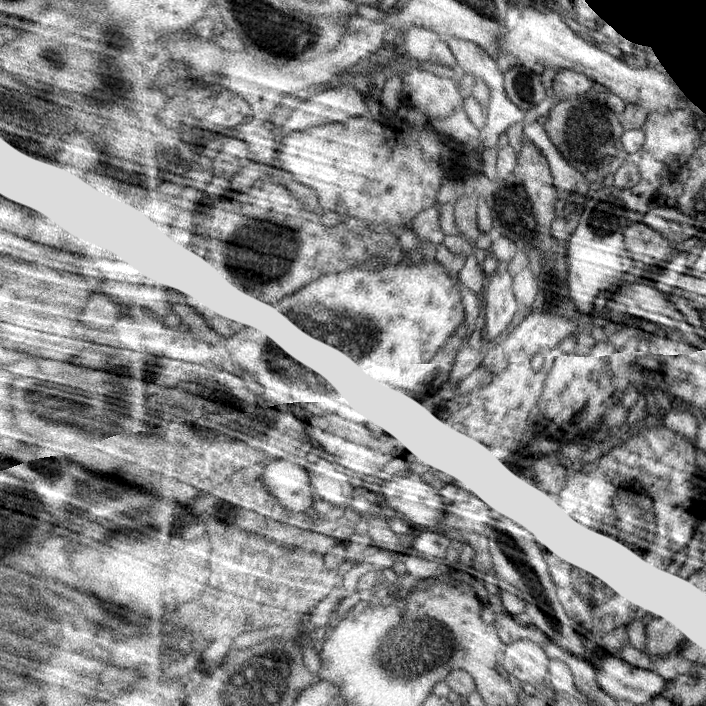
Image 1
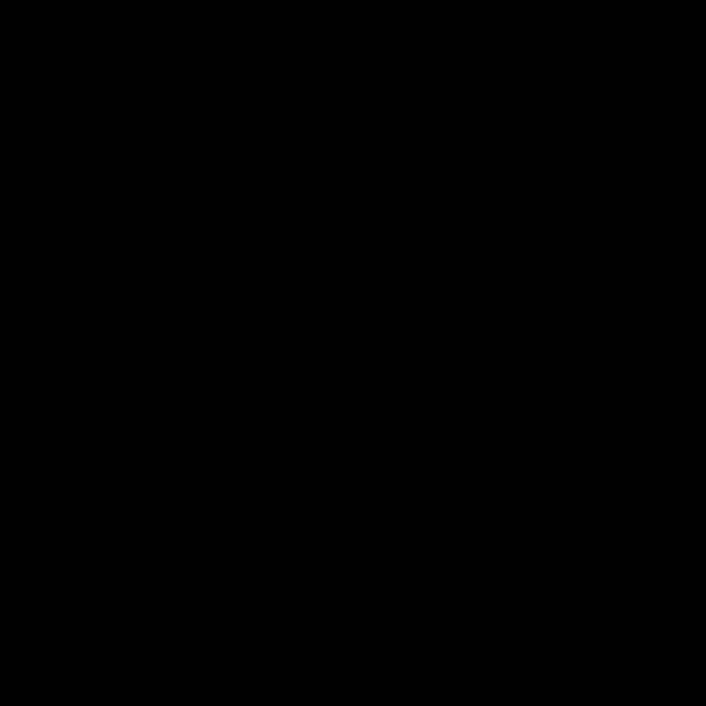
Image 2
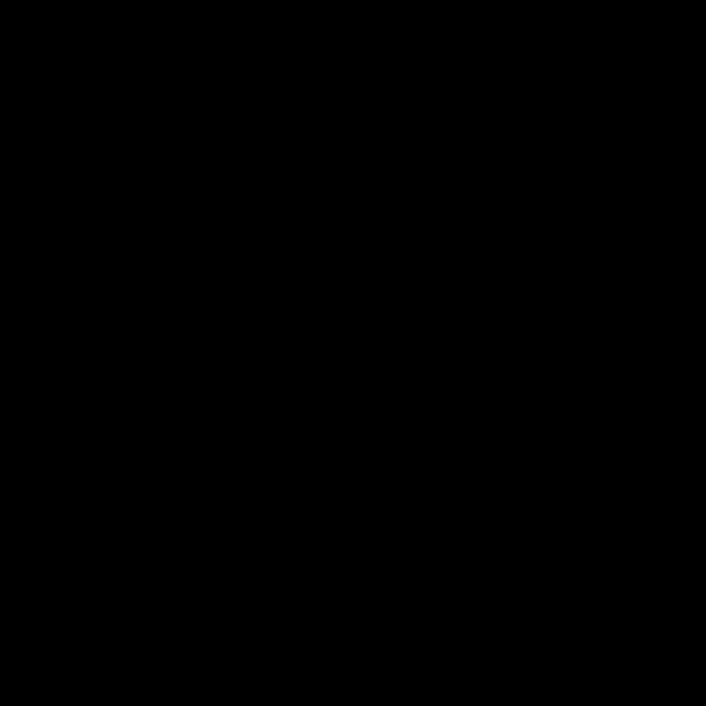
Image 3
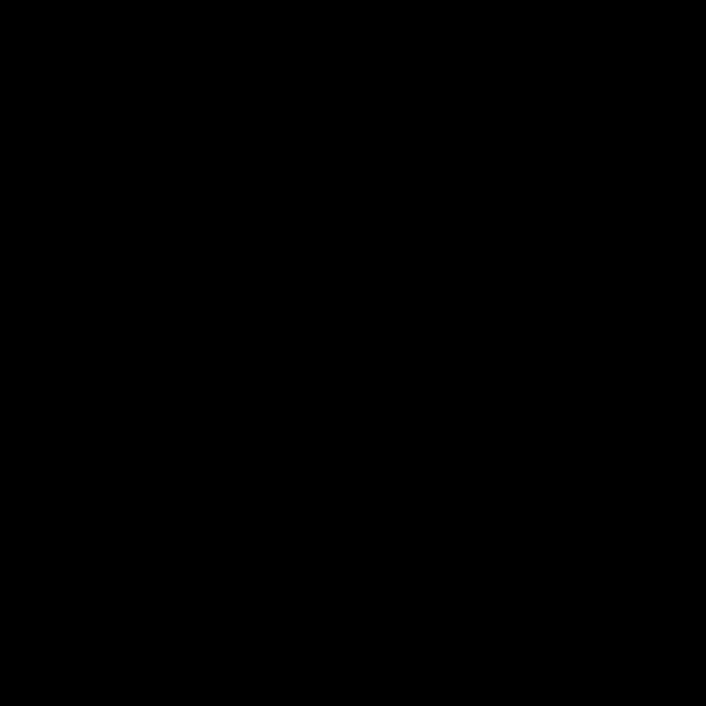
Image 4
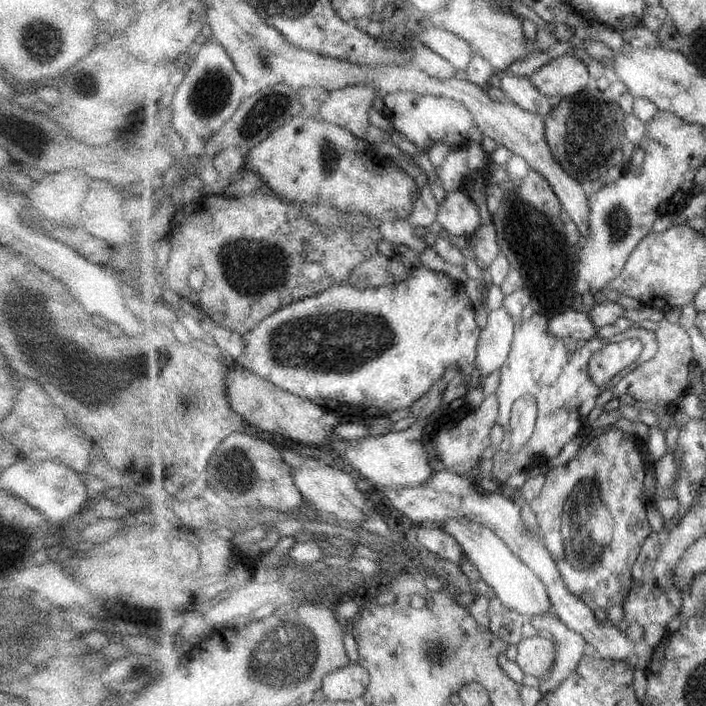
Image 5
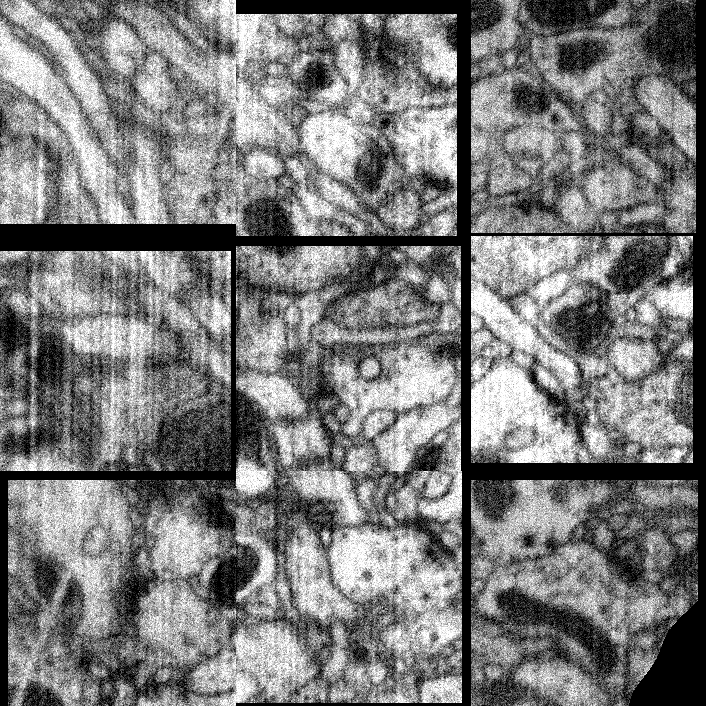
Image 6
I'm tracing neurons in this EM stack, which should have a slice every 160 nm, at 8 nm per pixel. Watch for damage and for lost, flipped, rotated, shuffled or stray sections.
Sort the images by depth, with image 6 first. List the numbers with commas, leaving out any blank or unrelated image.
6, 5, 1

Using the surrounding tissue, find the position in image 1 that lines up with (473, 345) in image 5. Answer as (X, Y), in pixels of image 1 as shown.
(471, 337)

